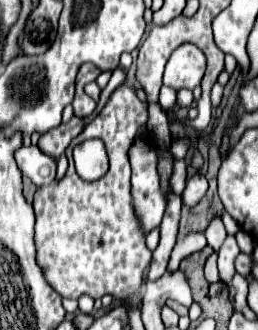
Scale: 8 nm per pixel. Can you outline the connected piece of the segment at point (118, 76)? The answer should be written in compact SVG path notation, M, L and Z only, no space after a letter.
M120 67L112 71L112 77L110 77L108 85L106 85L106 87L102 89L102 93L100 93L100 101L98 101L98 107L96 107L96 109L102 109L102 107L104 107L104 103L106 103L108 97L110 97L110 93L124 81L124 77L126 77L126 73L124 73Z

